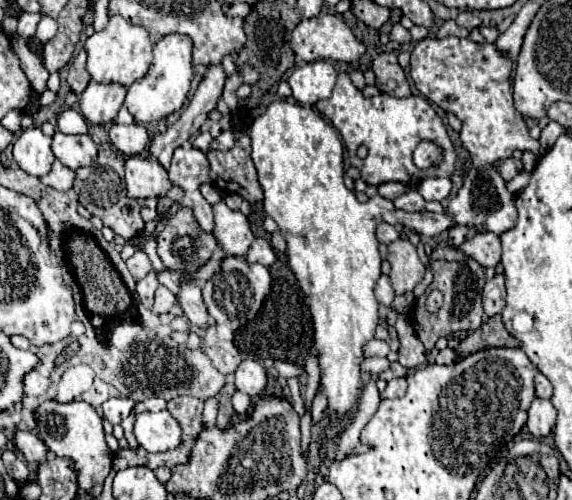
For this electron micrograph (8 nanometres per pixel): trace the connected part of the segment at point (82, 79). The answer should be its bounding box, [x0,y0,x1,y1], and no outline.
[67,50,91,96]

